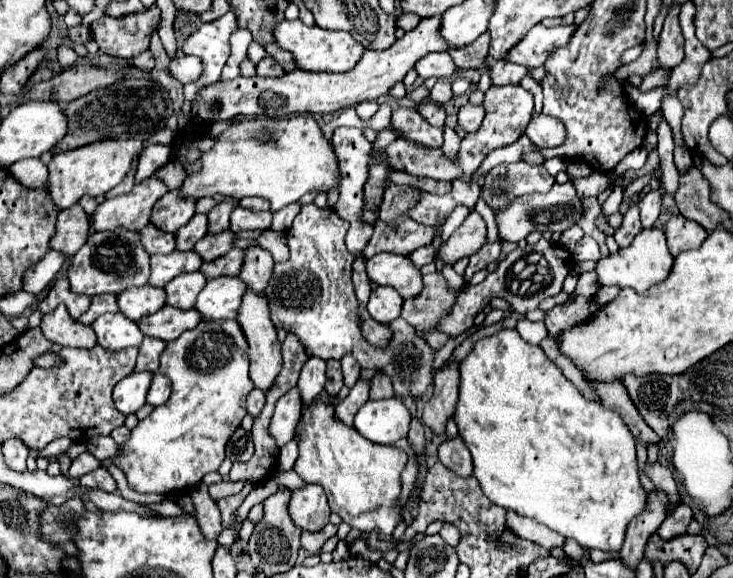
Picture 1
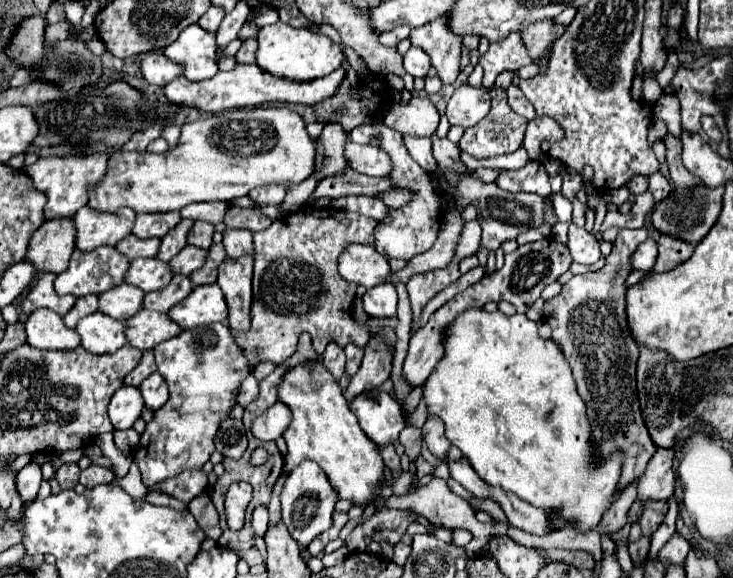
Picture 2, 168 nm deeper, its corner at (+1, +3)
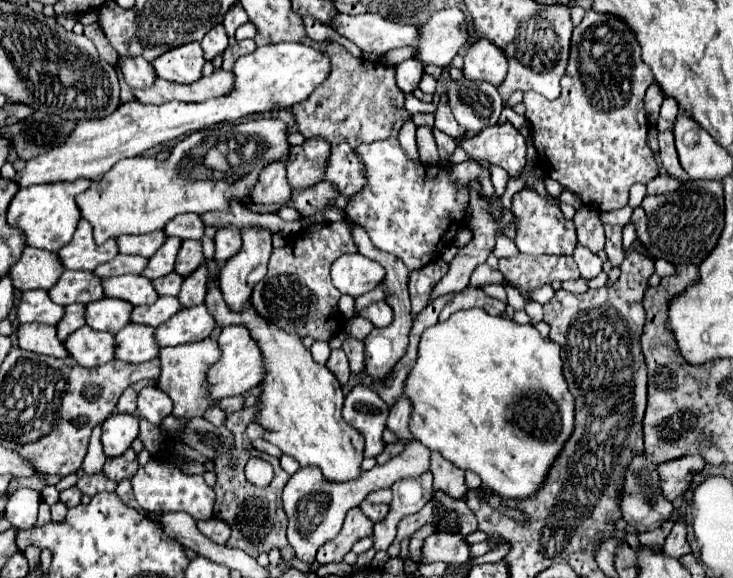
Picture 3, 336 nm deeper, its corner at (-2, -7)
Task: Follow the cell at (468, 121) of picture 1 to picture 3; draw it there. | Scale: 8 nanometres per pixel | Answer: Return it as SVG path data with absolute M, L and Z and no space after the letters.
M452 80L446 88L456 122L468 132L480 132L498 122L502 98L488 82Z

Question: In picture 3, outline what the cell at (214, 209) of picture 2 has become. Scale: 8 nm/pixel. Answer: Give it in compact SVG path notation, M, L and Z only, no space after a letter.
M180 214L176 218L172 218L166 226L164 226L164 232L166 236L178 236L182 240L200 240L204 236L204 220L200 220L200 216L196 214Z

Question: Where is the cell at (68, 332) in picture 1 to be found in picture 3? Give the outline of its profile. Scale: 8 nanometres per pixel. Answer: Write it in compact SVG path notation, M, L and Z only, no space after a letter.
M24 324L18 326L18 346L28 352L46 354L54 358L68 358L68 350L64 348L64 342L58 340L56 328L48 324Z

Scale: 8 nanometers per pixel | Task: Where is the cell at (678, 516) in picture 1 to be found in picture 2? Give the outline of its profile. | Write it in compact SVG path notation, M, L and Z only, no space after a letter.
M645 502L643 512L639 516L639 526L641 526L643 534L653 534L659 528L659 524L663 522L665 512L667 512L667 508L661 502Z

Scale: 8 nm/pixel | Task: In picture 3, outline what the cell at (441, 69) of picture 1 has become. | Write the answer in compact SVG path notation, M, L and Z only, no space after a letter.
M416 58L404 60L402 64L398 64L396 70L396 84L402 92L414 92L420 84L424 76L424 64L420 64Z

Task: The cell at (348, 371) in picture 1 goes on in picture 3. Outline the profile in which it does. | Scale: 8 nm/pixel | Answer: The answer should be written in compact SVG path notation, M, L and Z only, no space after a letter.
M346 338L342 344L342 350L346 352L350 360L350 370L352 374L360 374L364 370L364 342L356 338Z

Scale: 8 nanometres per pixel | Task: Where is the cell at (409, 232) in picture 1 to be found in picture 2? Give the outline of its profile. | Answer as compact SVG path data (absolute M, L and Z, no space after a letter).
M309 206L279 218L267 230L255 232L251 328L247 332L231 330L251 370L261 362L279 364L287 360L297 350L301 332L311 334L317 354L323 354L329 342L341 348L349 342L365 348L369 330L351 316L357 286L337 274L337 258L345 244L373 244L375 226L377 220L363 214Z

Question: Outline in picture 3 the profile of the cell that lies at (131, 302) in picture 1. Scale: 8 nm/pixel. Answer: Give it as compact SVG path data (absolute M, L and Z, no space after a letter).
M102 298L98 302L88 304L86 308L86 324L94 330L106 330L106 332L120 332L126 324L130 324L128 316L132 314L132 304L124 304L124 300L112 300Z

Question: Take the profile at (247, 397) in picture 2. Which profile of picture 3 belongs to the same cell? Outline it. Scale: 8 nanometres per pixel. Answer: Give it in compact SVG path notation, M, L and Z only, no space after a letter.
M232 396L232 398L220 400L220 408L222 408L226 414L238 412L238 410L242 410L242 406L244 406L244 396Z

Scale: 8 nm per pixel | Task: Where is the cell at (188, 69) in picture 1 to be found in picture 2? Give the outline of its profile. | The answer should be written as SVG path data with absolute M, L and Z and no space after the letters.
M149 52L141 60L139 70L141 70L145 82L157 84L157 86L165 86L165 82L169 82L169 78L181 76L181 66L173 66L173 62L169 62L161 52Z

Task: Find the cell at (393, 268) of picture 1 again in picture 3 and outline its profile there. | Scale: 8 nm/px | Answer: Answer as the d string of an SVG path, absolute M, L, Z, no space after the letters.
M342 254L332 264L332 284L348 296L362 296L384 280L384 268L362 254Z

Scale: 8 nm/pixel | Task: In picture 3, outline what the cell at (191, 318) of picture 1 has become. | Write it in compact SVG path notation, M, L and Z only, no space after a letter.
M128 324L116 334L116 358L122 362L146 362L156 358L160 346L154 340L154 328Z

